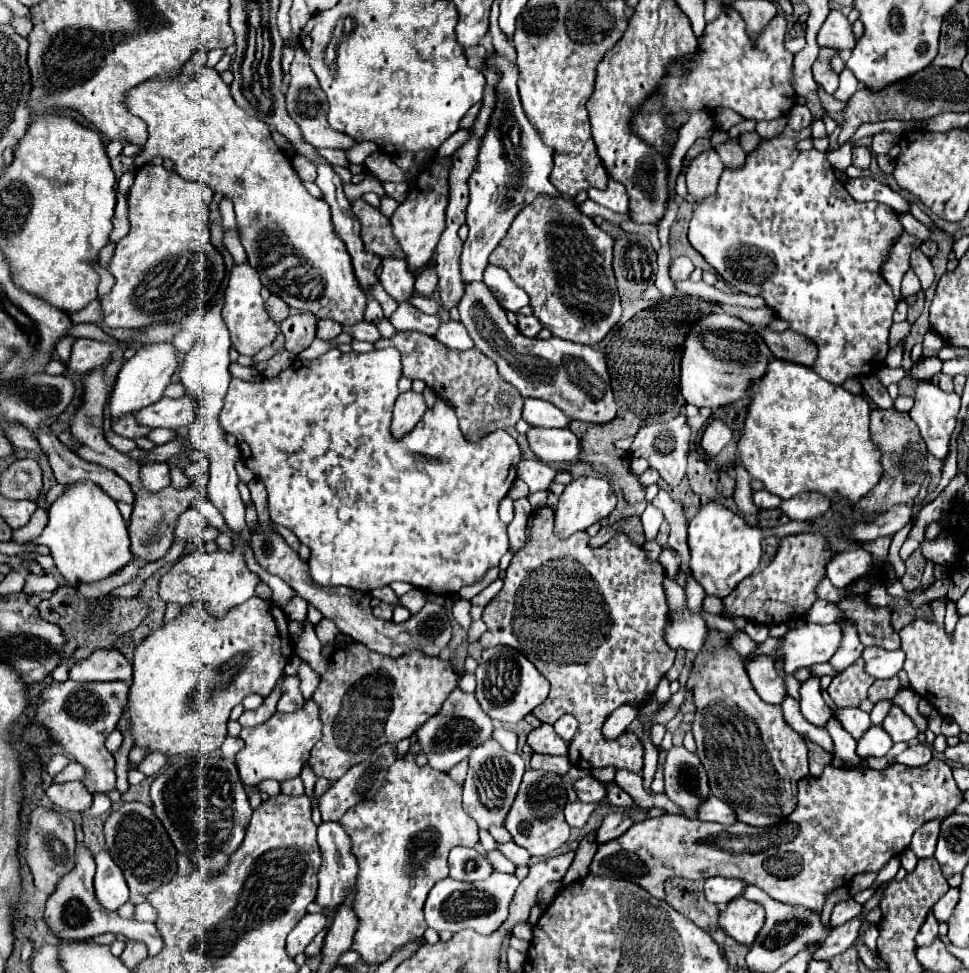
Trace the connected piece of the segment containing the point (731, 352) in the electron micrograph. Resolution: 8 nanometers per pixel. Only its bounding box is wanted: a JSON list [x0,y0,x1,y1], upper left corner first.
[680,315,770,407]

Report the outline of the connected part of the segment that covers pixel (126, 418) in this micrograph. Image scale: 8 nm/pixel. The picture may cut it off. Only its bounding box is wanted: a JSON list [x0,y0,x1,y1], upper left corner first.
[112,413,150,439]

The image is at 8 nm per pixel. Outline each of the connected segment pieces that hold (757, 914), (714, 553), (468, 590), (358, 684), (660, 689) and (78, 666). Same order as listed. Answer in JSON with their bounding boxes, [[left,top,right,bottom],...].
[[718,897,764,945],[688,501,768,599],[458,569,500,599],[308,643,458,779],[654,677,672,705],[70,651,132,683]]

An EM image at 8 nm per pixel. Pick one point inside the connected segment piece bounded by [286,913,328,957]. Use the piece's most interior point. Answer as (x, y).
(305, 931)

